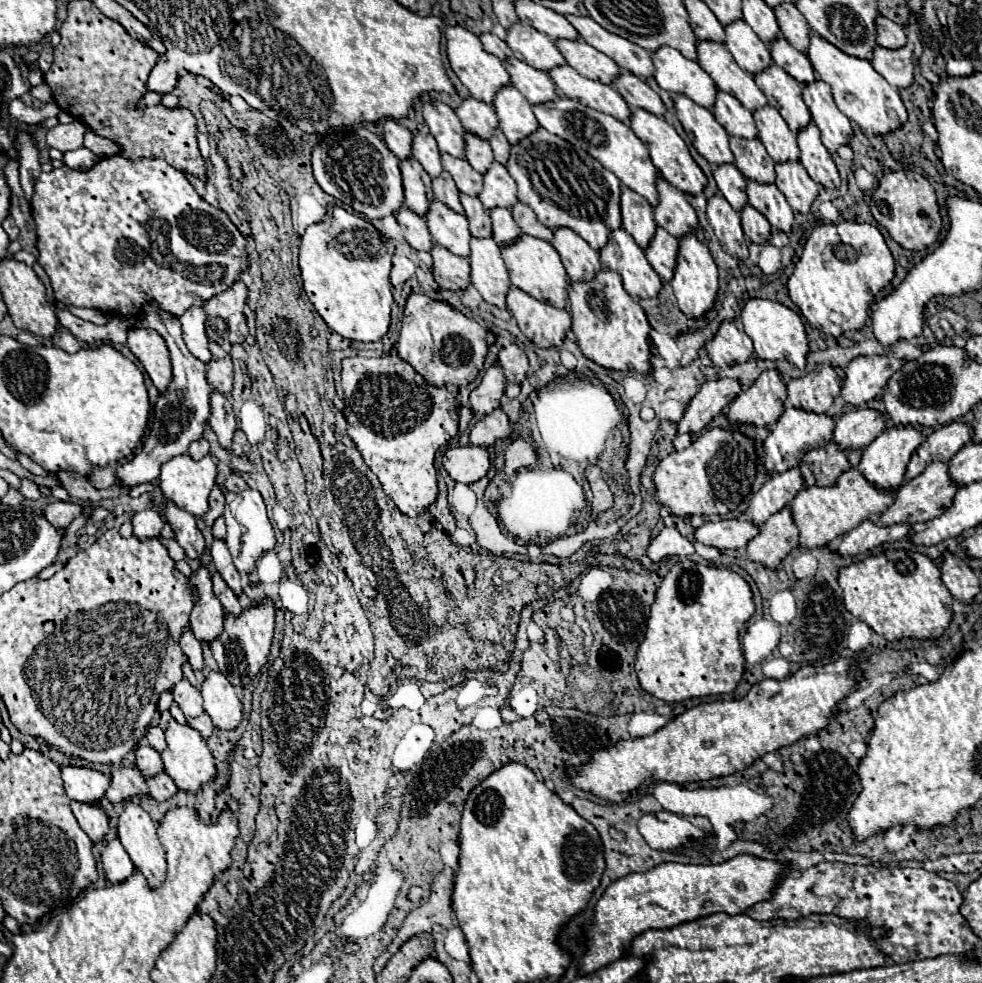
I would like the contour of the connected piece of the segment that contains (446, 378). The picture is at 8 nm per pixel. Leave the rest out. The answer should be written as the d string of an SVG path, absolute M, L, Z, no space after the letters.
M411 293L403 311L397 351L399 357L413 365L413 369L421 373L429 385L463 387L469 385L483 369L483 361L489 349L485 337L485 327L449 303L435 301L423 293Z

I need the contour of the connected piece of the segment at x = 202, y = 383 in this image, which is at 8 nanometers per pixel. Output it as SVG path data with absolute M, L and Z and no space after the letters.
M149 301L143 307L143 313L145 315L139 319L141 327L155 329L169 347L171 363L173 363L173 379L155 403L155 419L153 419L151 433L149 433L143 449L127 465L117 469L117 483L127 489L133 489L141 483L155 481L161 473L163 463L185 453L189 449L189 445L203 435L207 419L211 415L211 411L209 411L211 385L207 383L207 365L203 361L199 361L195 355L191 355L191 351L187 349L187 345L183 341L183 331L181 331L179 319L175 315L163 311L155 301Z

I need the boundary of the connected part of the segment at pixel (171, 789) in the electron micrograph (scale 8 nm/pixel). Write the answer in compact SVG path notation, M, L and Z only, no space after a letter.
M161 771L153 777L145 777L145 783L149 787L149 795L157 801L165 801L177 793L177 785L173 783L173 779L165 771Z

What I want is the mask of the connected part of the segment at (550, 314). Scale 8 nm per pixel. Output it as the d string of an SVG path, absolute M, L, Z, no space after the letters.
M511 285L507 293L507 309L517 319L523 335L539 347L559 347L565 333L571 329L571 315L567 309L557 309L551 303L539 301L515 285Z

